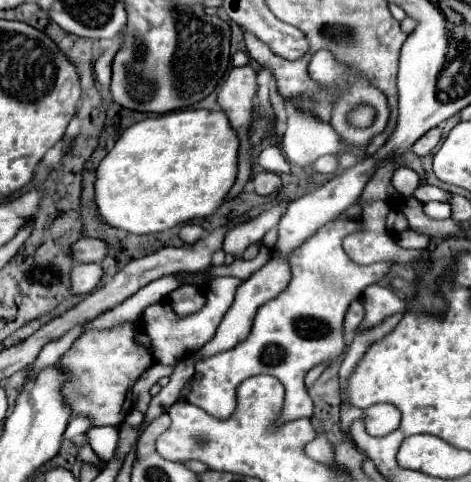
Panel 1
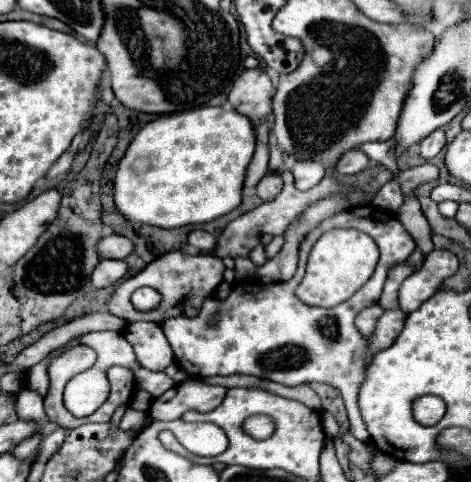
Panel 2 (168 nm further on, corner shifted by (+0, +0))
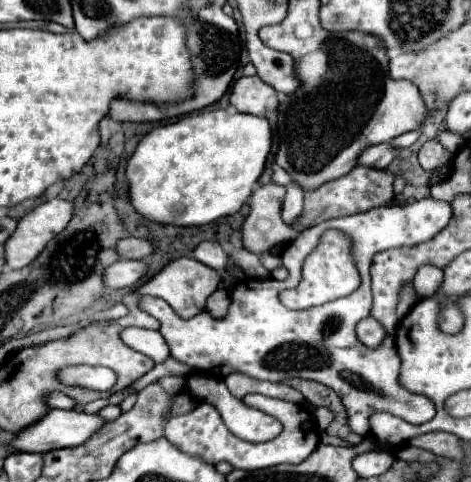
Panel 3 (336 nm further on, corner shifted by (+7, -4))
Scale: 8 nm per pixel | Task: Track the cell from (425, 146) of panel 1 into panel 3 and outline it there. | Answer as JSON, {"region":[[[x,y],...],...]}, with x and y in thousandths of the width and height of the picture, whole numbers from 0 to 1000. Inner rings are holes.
{"region":[[[907,293],[890,313],[890,338],[902,355],[924,355],[928,346],[953,342],[962,334],[962,317],[941,309],[928,293]]]}

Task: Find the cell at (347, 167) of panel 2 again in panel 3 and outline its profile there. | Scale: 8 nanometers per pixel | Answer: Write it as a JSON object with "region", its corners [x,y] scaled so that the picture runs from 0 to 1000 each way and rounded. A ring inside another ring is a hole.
{"region":[[[813,297],[813,301],[792,301],[783,309],[775,309],[762,326],[762,342],[783,342],[783,346],[796,346],[796,351],[817,351],[834,330],[839,322],[847,317],[847,309],[839,309],[830,297]]]}

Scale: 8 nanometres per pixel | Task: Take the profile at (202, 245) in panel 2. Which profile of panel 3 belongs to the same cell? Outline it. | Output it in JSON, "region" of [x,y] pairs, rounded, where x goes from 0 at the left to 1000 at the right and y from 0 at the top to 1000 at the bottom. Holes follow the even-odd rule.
{"region":[[[431,500],[427,508],[418,508],[418,517],[410,521],[410,537],[427,541],[431,550],[439,550],[456,562],[478,562],[478,554],[486,546],[486,529],[461,500]]]}

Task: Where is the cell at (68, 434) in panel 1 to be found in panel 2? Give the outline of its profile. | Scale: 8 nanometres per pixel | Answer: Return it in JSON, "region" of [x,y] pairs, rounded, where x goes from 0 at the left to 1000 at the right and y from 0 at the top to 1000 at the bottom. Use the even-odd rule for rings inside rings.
{"region":[[[119,886],[110,898],[102,898],[93,907],[93,915],[85,919],[85,936],[81,936],[72,961],[98,961],[102,948],[110,948],[110,940],[119,940],[132,927],[136,907],[140,907],[140,890],[132,890],[132,886]]]}

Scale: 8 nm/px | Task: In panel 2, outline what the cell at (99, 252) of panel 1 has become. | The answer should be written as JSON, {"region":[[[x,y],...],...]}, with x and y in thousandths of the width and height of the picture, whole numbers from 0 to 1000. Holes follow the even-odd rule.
{"region":[[[229,488],[204,508],[204,521],[217,537],[263,537],[280,521],[280,500],[259,488]]]}

